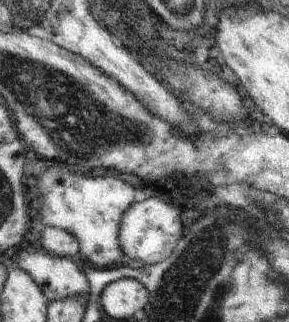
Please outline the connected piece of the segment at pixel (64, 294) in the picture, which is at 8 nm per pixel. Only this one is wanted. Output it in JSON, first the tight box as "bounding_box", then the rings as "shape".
{"bounding_box":[16,249,90,302],"shape":[[[32,249],[20,251],[16,262],[34,279],[50,302],[90,294],[88,277],[69,257],[56,257],[52,253]]]}

